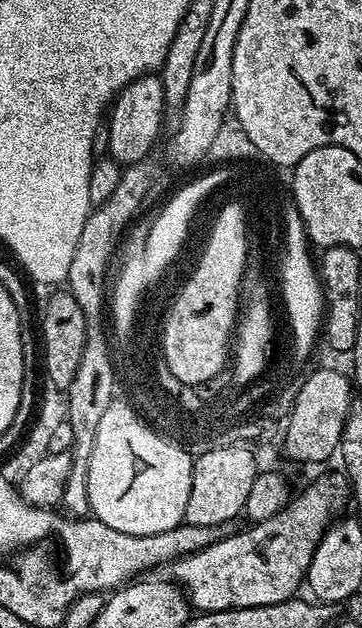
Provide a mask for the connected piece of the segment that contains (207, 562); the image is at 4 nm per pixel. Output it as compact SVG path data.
M320 480L310 485L301 496L293 495L278 514L253 523L249 532L233 531L232 535L206 546L202 551L183 557L175 565L175 579L186 589L191 607L200 612L230 612L234 608L257 608L293 599L299 593L296 591L300 584L302 588L305 583L314 550L333 523L332 515L343 506L344 500L346 504L346 488L341 484Z

